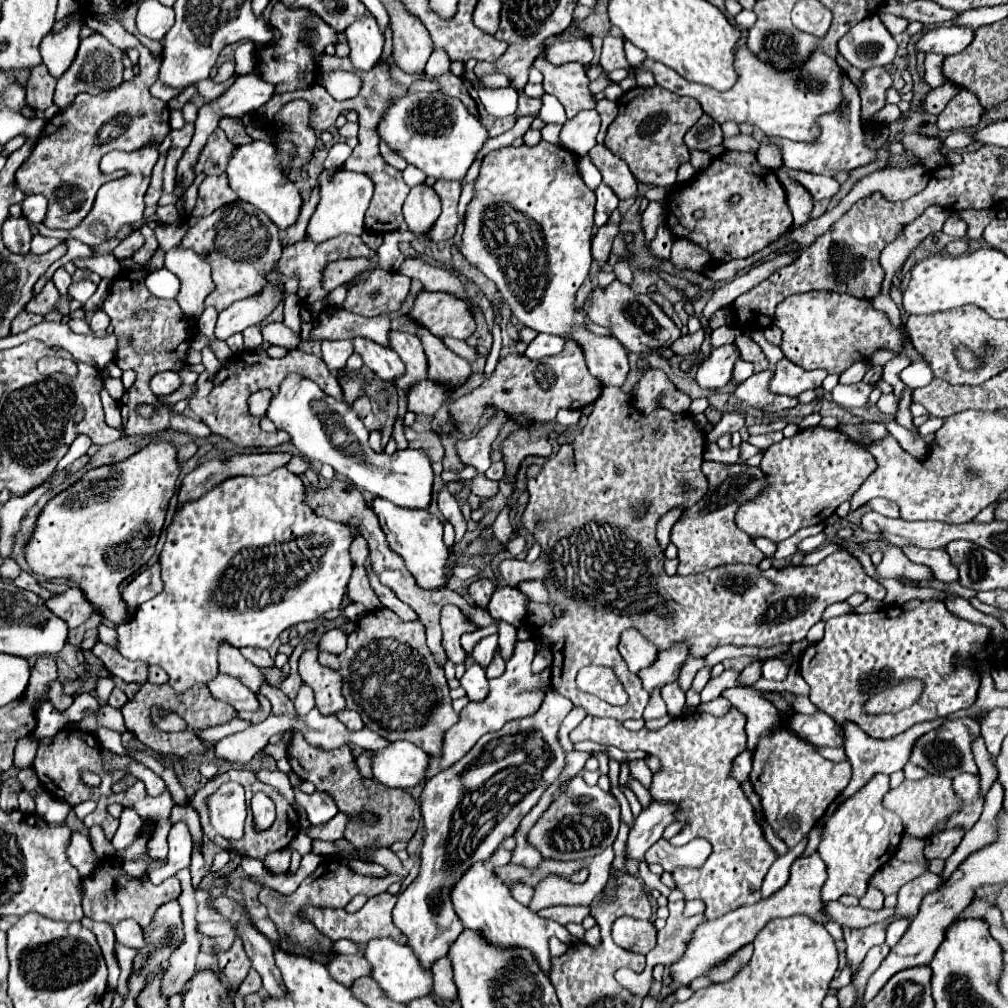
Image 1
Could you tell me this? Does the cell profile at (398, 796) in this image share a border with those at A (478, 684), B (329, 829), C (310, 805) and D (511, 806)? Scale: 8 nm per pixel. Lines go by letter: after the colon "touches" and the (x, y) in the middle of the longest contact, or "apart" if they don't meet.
A: apart
B: touches (347, 822)
C: touches (331, 797)
D: touches (420, 809)

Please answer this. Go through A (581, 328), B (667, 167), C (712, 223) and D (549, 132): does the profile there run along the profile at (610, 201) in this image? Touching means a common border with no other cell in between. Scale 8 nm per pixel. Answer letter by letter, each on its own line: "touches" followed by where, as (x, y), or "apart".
A: touches (594, 209)
B: apart
C: apart
D: apart

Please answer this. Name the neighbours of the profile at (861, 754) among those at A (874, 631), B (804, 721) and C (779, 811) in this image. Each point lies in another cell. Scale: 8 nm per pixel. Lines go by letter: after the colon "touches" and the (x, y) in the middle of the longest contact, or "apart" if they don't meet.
A: touches (894, 735)
B: touches (843, 737)
C: touches (850, 776)

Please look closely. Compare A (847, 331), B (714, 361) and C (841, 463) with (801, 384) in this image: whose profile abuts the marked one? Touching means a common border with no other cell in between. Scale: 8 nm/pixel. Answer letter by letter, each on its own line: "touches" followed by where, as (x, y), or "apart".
A: touches (804, 367)
B: apart
C: apart

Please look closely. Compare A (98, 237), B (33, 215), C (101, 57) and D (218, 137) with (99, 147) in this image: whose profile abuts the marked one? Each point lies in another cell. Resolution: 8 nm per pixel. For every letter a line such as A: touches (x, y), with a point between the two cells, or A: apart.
A: touches (110, 173)
B: touches (47, 201)
C: touches (93, 94)
D: apart

